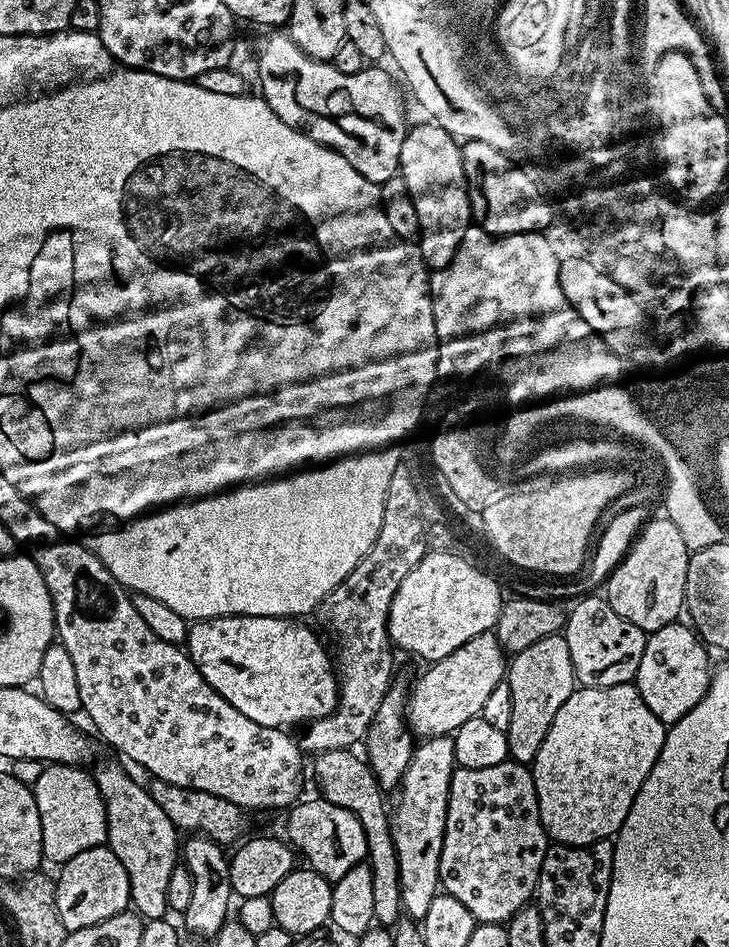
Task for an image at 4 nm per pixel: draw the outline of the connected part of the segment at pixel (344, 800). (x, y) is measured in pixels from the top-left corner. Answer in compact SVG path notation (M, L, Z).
M351 749L319 753L313 760L314 776L321 790L323 799L336 806L350 810L366 830L367 857L373 875L373 903L375 923L381 927L392 928L402 915L400 875L398 874L397 852L394 850L390 812L384 802L384 790L380 787L376 775L367 761L360 755L356 756Z

